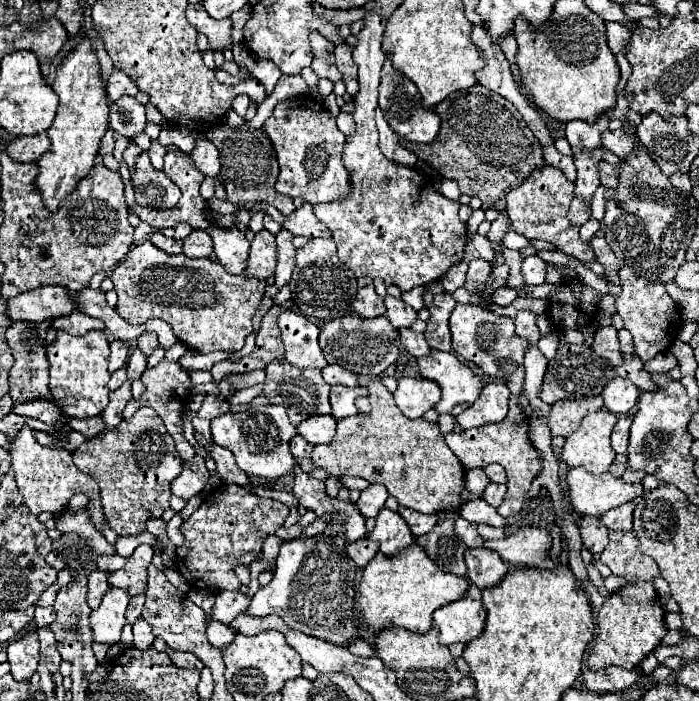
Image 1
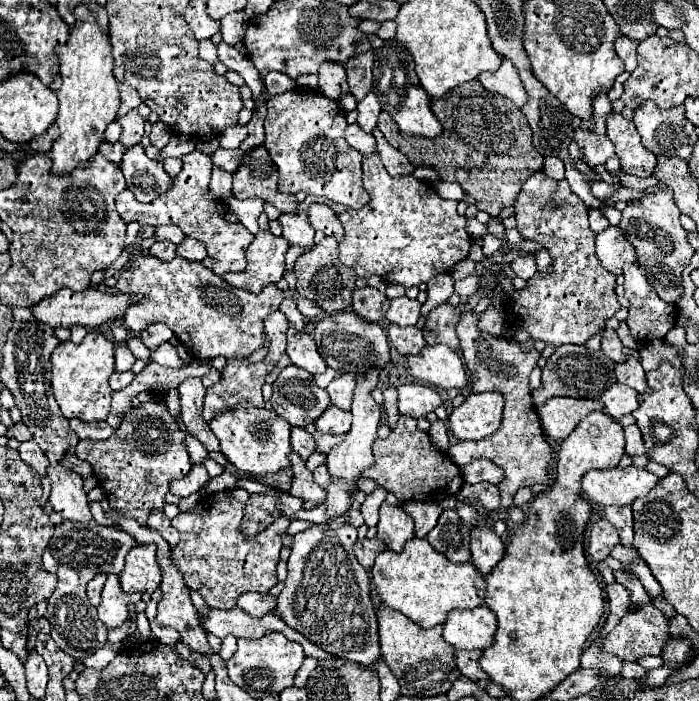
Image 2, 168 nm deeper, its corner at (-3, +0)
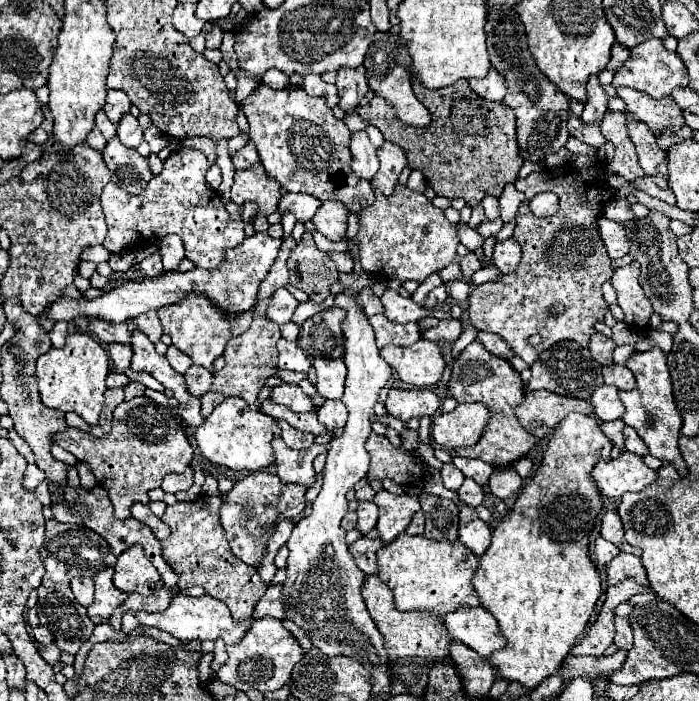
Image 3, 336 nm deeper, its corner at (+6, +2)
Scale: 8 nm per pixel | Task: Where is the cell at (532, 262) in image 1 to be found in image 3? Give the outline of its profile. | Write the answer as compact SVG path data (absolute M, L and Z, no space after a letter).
M512 237L494 245L492 263L500 269L500 273L514 273L520 265L520 259L522 259L522 249L518 241L514 241Z

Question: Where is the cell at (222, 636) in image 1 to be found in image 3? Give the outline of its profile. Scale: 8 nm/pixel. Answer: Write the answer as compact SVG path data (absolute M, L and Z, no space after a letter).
M222 639L216 641L216 647L214 647L214 661L212 661L212 671L218 671L228 659L228 653L226 653L226 645Z

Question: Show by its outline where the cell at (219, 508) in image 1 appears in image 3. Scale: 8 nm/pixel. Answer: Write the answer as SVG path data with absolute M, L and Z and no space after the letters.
M198 497L190 503L174 503L172 507L166 507L166 513L160 517L172 531L172 535L162 541L162 551L166 555L166 561L174 567L174 571L180 575L180 591L188 589L188 585L202 585L210 597L216 597L228 605L232 611L232 617L236 621L246 619L252 615L254 601L262 597L264 589L268 587L260 575L258 569L252 565L246 565L244 561L238 561L234 553L230 551L230 545L226 541L224 529L220 525L220 505L222 497Z

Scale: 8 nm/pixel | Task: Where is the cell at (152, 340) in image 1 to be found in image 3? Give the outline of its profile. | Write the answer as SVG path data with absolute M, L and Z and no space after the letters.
M150 311L150 313L142 313L142 317L136 317L136 329L142 331L152 343L158 343L160 337L162 337L162 325L156 317L156 311Z

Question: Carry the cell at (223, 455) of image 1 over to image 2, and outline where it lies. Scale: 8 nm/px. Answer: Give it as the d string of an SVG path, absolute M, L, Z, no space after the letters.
M189 377L179 385L179 399L181 399L181 419L189 433L197 437L207 451L219 451L219 441L211 427L203 421L203 397L205 397L205 387L201 379Z

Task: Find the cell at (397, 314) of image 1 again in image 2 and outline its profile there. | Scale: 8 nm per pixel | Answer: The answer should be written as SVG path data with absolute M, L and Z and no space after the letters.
M409 297L391 299L391 307L387 311L387 321L395 323L399 327L415 325L421 315L419 309L421 309L421 303L417 299L409 299Z

